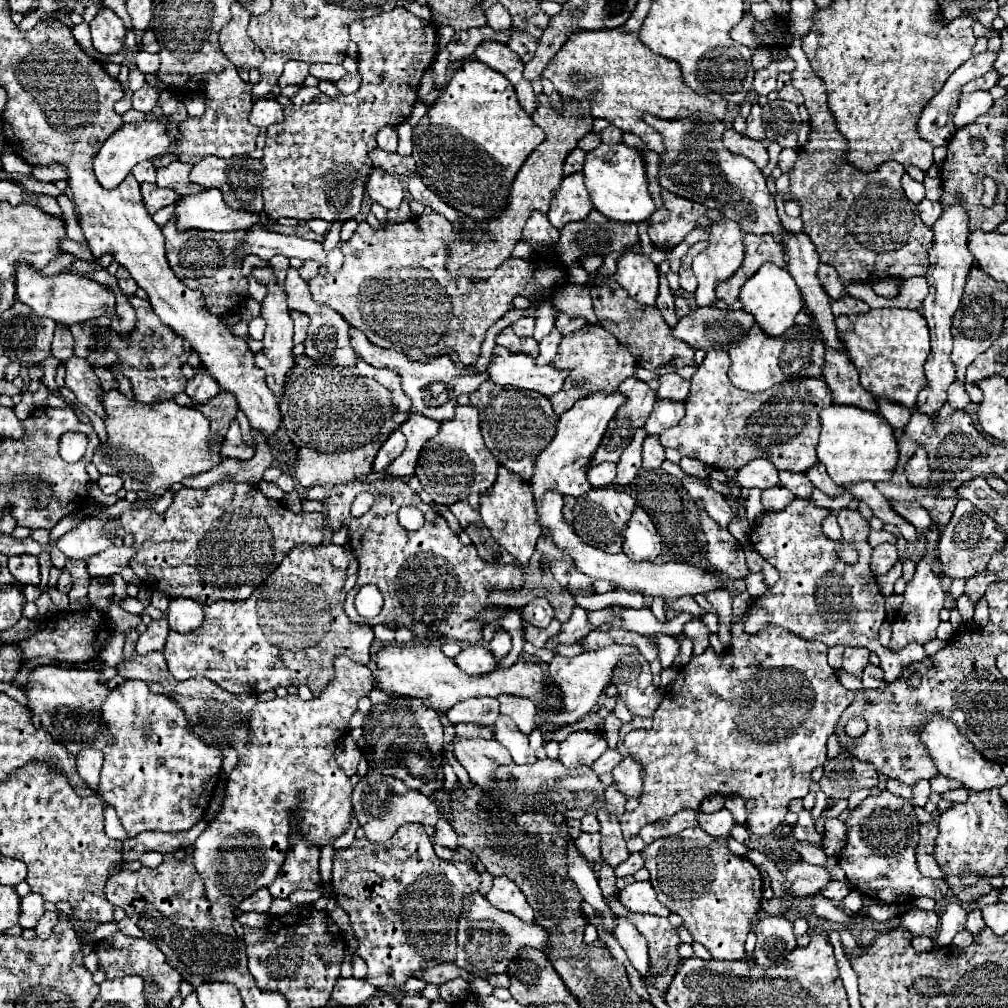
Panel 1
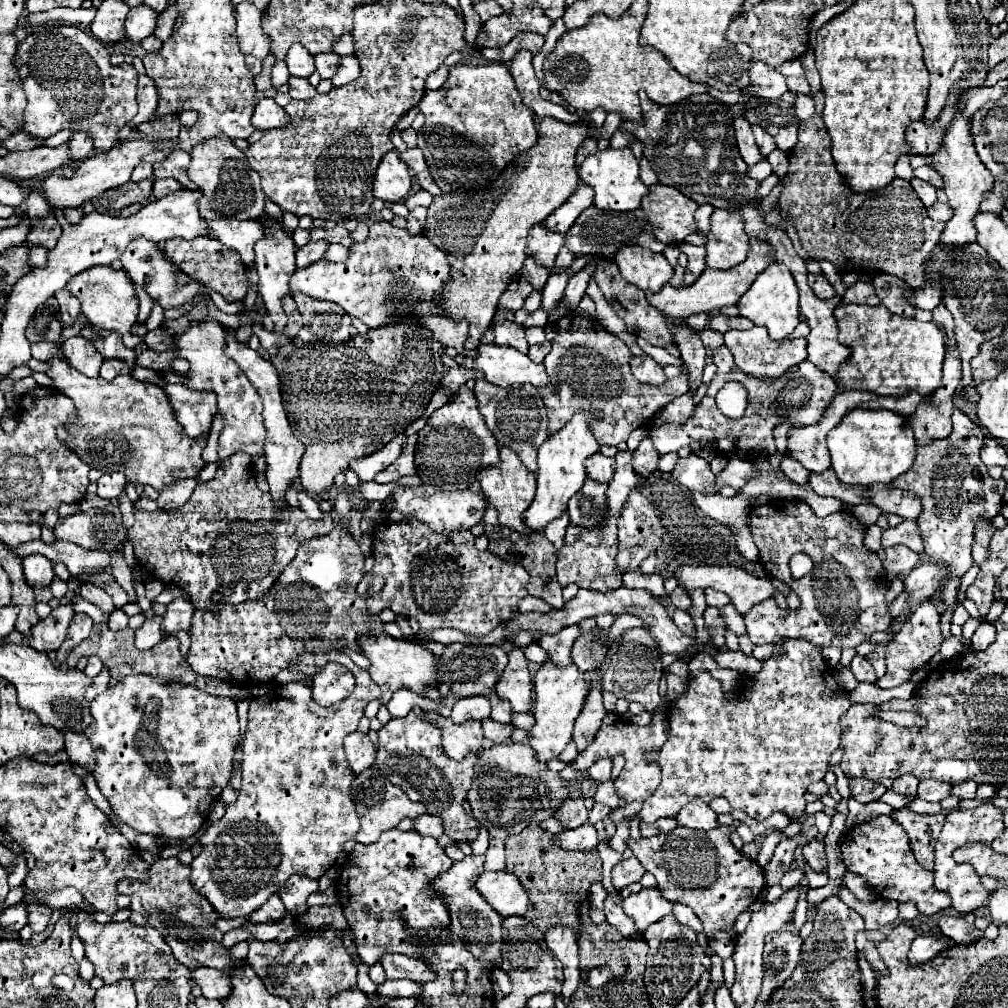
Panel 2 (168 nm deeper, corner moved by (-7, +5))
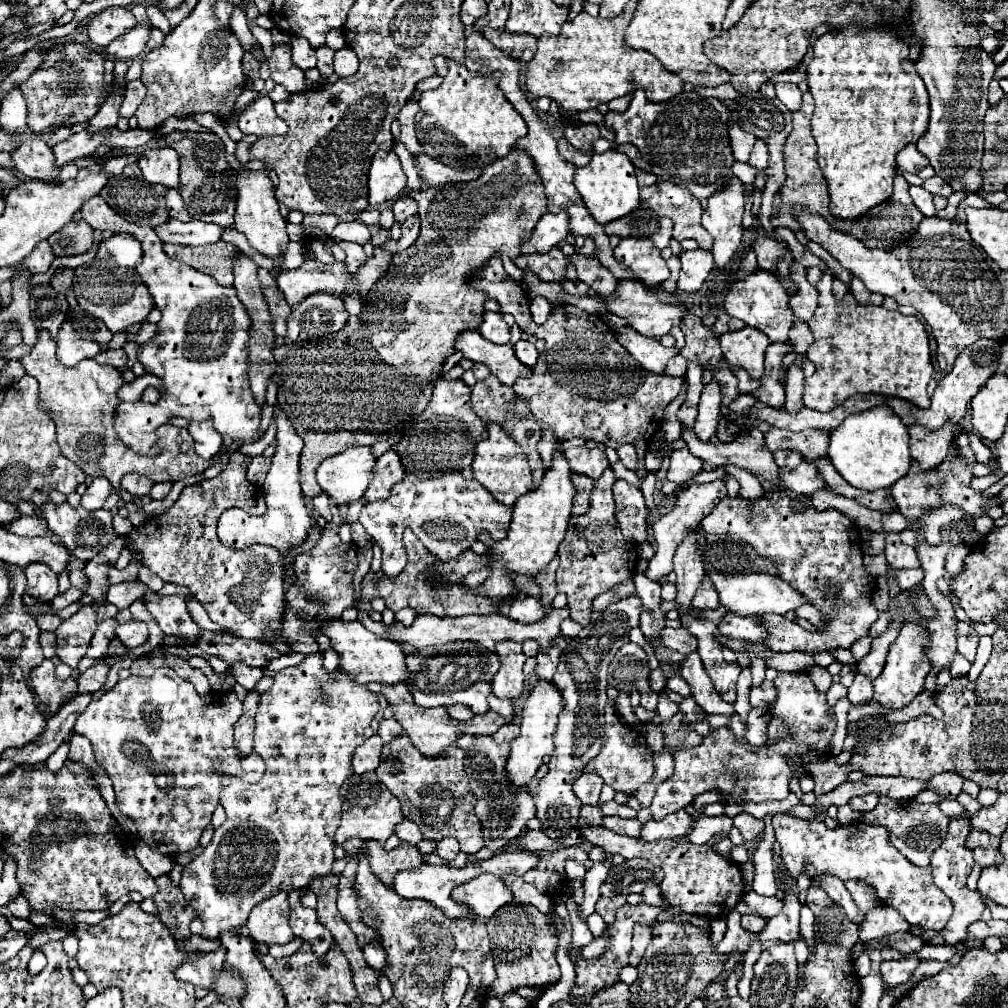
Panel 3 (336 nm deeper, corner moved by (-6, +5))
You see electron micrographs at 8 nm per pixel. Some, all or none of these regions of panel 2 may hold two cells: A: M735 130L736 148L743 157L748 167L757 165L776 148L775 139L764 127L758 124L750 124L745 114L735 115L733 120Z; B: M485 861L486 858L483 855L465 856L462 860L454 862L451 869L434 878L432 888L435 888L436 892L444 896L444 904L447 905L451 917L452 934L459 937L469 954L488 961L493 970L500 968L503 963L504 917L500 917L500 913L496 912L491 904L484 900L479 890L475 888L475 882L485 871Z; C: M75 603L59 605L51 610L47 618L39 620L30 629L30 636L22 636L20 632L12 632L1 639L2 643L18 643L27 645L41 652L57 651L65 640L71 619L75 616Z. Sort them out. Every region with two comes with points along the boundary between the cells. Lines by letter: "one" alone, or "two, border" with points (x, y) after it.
A: two, border (752, 124), (750, 130), (755, 144), (765, 156)
B: one
C: one

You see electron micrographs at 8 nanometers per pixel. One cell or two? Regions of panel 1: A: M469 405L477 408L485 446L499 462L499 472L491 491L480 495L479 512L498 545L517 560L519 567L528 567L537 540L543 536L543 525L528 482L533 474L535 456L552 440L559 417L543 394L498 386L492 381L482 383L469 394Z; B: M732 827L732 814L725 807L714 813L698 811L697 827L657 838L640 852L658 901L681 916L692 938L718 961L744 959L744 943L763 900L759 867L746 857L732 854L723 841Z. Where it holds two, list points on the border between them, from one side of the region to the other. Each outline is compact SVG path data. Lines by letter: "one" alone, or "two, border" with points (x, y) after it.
A: two, border (499, 465), (503, 465), (513, 471), (527, 482)
B: two, border (697, 827), (699, 826), (713, 837), (722, 839)

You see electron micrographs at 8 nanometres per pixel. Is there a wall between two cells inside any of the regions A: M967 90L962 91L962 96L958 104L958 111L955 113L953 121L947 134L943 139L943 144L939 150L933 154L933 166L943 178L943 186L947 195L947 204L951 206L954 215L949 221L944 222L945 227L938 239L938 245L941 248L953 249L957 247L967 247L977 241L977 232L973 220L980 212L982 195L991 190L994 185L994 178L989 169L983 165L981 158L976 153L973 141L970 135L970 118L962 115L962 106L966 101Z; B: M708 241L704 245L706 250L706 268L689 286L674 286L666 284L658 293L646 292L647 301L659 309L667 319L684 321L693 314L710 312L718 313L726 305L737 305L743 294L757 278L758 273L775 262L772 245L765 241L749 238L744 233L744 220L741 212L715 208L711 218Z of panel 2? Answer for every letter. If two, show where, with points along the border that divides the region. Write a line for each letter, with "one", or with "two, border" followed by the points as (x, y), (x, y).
A: one
B: two, border (750, 238), (749, 247), (743, 260), (729, 268), (706, 268)

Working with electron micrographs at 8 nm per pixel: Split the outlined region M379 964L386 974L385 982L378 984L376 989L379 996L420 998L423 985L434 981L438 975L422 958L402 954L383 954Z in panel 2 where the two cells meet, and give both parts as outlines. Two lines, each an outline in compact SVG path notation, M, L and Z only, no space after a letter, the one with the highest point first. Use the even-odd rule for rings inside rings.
M383 954L379 964L386 974L386 980L410 979L423 984L437 979L438 973L422 958L406 957L402 954Z
M410 979L385 980L385 982L378 984L376 994L390 998L420 998L423 992L423 985L421 982L410 981Z

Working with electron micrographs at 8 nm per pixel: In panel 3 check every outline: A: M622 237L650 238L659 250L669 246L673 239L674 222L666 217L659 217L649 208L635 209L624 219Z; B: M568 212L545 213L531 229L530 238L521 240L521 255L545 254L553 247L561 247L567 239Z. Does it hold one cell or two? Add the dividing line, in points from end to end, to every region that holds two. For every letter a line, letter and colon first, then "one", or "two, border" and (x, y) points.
A: one
B: one

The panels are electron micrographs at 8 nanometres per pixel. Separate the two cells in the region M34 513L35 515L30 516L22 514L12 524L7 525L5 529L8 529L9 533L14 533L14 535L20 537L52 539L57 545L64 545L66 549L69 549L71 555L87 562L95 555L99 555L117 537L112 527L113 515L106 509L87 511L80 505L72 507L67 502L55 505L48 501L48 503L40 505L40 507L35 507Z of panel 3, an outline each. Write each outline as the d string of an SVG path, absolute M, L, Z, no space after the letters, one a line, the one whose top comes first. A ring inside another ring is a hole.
M48 501L48 503L40 505L40 507L35 507L34 513L35 516L46 522L47 529L50 529L50 532L55 536L58 536L66 549L70 550L71 555L83 561L88 562L95 555L99 555L117 537L112 527L113 515L106 509L87 511L80 505L72 507L67 502L55 505Z
M22 514L12 524L7 525L5 529L8 529L9 533L14 533L14 535L19 535L20 537L43 537L52 539L57 545L64 545L58 536L55 536L50 532L50 529L47 529L46 522L43 522L35 515Z

